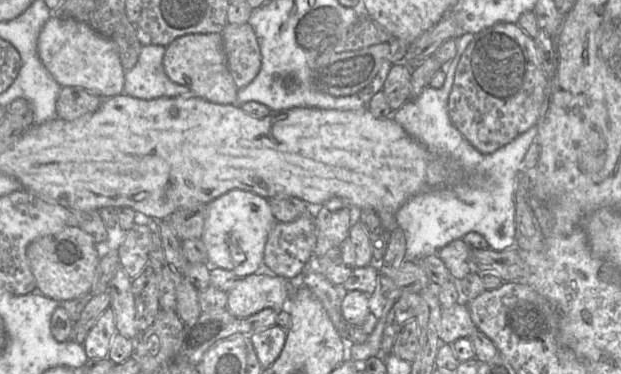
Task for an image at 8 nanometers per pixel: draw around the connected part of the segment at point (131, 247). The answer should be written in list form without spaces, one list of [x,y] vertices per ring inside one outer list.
[[[133,225],[118,248],[120,266],[130,279],[136,278],[148,264],[150,229],[147,225]]]

